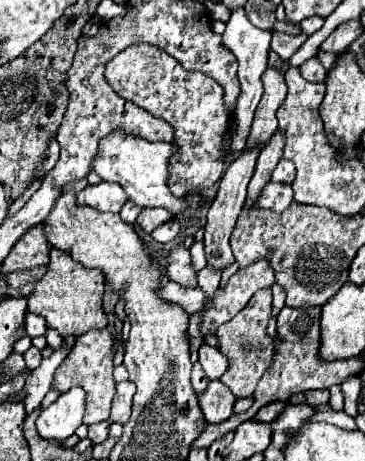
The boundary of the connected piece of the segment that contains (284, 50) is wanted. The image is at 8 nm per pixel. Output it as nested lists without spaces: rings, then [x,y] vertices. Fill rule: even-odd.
[[[275,32],[273,34],[273,40],[271,40],[271,50],[281,58],[281,60],[289,60],[297,50],[299,46],[303,44],[305,40],[299,40],[299,34],[297,36],[289,36],[289,34],[279,34]]]

